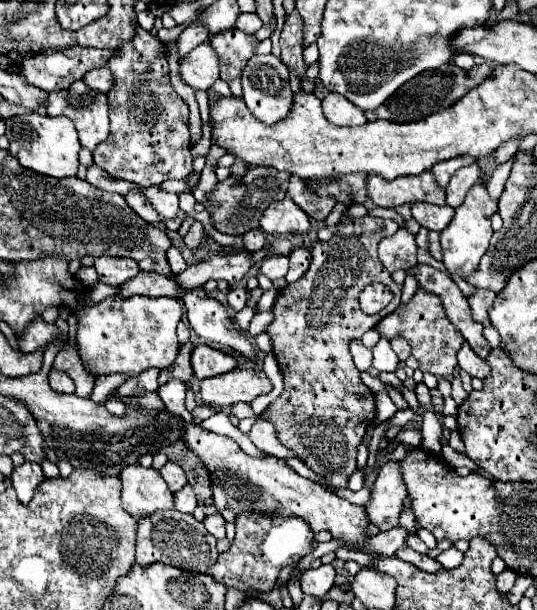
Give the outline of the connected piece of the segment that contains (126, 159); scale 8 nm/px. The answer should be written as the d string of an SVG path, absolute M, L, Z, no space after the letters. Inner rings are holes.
M136 24L136 34L118 48L118 52L112 56L108 66L114 76L114 86L108 92L112 126L110 126L110 136L106 138L106 142L96 146L96 150L92 152L94 164L106 170L112 178L128 180L128 182L140 184L142 188L158 186L170 178L184 180L192 172L188 106L182 98L178 98L178 94L170 86L166 46L158 40L158 36L150 34L148 30L140 28L140 24Z

